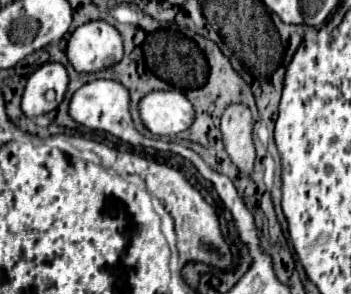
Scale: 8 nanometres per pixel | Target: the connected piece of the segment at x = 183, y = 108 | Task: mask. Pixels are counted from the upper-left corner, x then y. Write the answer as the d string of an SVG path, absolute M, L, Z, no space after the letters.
M152 90L138 102L144 126L156 136L176 136L194 120L194 108L180 90Z

